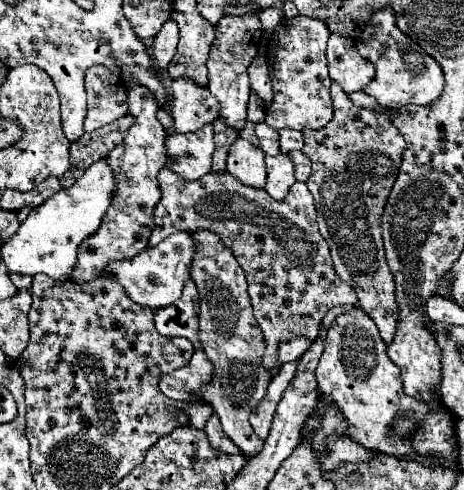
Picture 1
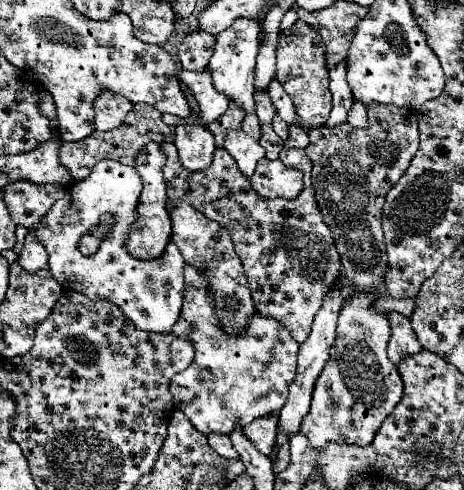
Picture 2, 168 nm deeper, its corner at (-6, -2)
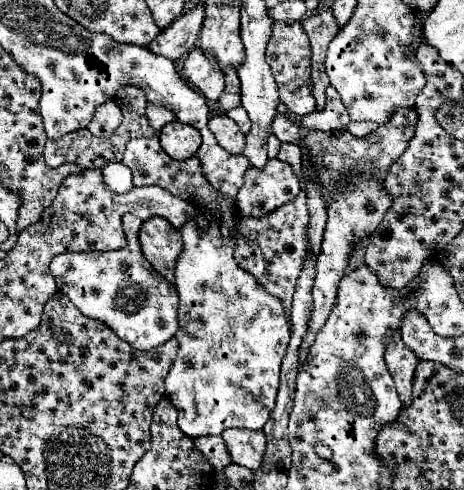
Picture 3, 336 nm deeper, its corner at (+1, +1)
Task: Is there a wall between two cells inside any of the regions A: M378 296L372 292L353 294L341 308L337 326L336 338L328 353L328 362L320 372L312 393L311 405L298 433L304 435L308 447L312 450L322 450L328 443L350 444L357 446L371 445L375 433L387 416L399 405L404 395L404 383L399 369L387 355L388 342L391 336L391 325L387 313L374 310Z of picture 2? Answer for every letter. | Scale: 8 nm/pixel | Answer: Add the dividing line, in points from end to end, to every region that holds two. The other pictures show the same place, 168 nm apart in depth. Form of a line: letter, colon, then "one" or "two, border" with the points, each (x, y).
A: one

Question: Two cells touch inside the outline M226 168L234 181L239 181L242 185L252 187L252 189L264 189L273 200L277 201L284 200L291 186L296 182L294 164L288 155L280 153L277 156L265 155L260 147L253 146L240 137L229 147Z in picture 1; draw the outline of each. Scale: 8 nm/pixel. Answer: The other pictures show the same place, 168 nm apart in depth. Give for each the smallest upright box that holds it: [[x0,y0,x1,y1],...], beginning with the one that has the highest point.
[[227,137,267,189],[265,154,295,200]]

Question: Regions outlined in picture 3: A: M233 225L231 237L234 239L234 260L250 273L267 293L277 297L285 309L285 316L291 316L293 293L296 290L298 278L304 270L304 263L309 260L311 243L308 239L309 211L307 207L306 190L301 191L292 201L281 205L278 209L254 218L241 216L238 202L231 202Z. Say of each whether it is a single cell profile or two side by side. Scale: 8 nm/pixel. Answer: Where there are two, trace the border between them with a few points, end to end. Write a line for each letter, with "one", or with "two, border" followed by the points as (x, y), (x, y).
A: one

